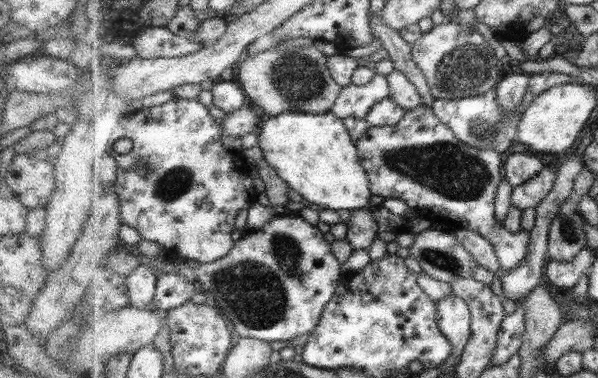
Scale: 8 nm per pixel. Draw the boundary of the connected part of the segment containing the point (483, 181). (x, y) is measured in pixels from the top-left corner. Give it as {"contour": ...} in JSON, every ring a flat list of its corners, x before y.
{"contour":[[428,105,408,111,398,125,368,128,356,144,374,195,401,199,410,209,430,210,432,222,458,224,484,235,494,245,501,273,518,269,525,262,531,231,510,232,498,222,495,212,501,152,467,146]]}

